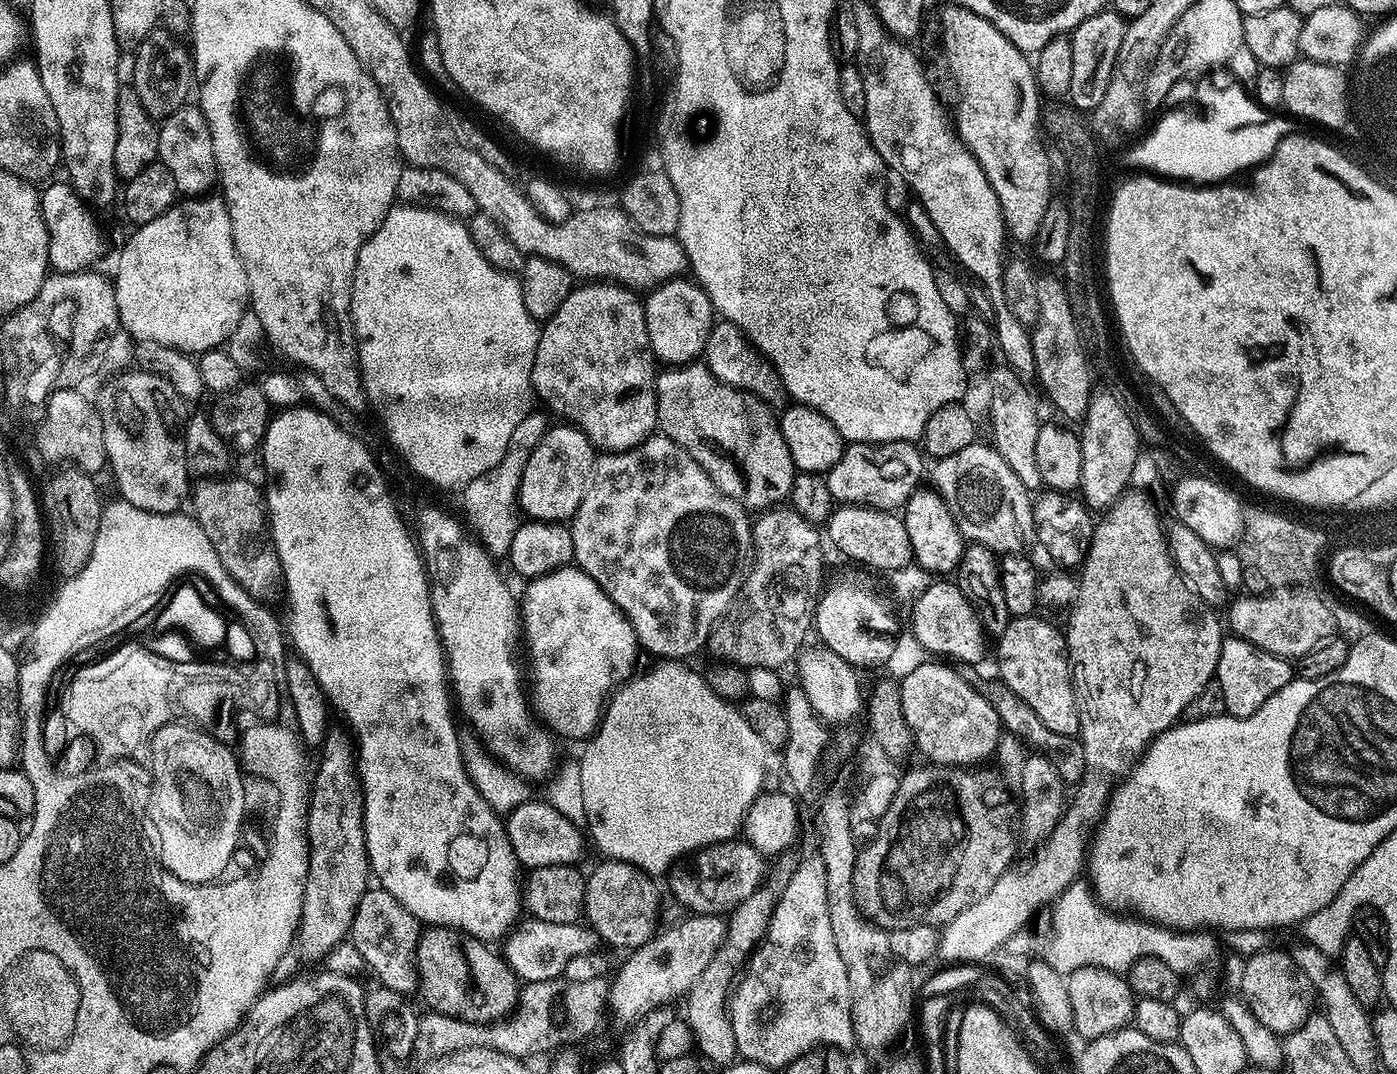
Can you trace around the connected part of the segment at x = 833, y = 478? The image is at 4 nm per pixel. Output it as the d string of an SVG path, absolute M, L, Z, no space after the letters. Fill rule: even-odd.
M899 440L898 442L882 442L881 444L849 443L847 447L845 447L842 458L838 458L838 462L834 462L834 466L826 473L826 479L830 486L830 494L832 495L833 501L840 506L846 504L857 504L863 508L873 508L874 510L882 510L883 512L896 512L897 510L903 509L904 505L907 504L908 499L912 497L913 492L915 492L917 488L921 487L923 480L920 479L922 479L923 476L925 479L926 476L926 466L924 470L923 459L925 460L925 457L922 455L921 449L917 447L915 443L906 440Z

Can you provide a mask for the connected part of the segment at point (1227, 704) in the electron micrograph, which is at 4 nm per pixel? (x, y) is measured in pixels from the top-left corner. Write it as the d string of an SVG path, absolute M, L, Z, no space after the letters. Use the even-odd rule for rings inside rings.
M1235 634L1229 635L1220 643L1218 666L1214 679L1222 686L1222 702L1224 711L1229 716L1246 718L1270 698L1270 694L1278 694L1282 686L1294 679L1294 668L1283 656L1275 656L1258 646L1251 644Z

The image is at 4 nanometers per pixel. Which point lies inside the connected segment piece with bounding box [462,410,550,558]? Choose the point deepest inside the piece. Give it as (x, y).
(492, 510)

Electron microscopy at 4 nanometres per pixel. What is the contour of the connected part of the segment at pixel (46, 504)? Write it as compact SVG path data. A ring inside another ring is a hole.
M79 470L60 472L48 485L42 488L42 508L50 525L50 540L56 543L60 553L56 556L56 564L60 567L61 577L71 578L78 575L86 566L90 554L94 550L94 542L100 529L100 492L91 475Z

